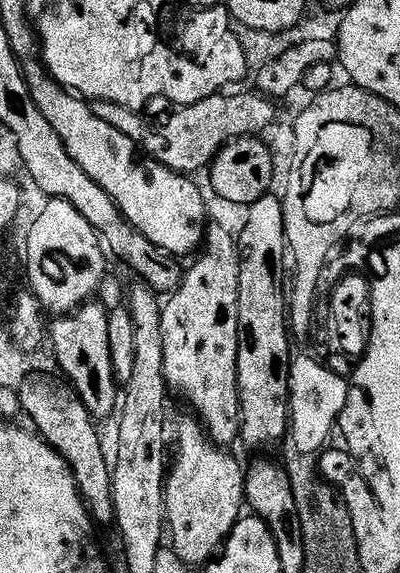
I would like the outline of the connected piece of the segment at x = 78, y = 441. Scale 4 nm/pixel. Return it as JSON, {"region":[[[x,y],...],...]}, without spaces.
{"region":[[[34,371],[31,375],[28,373],[21,376],[21,383],[18,384],[16,390],[18,400],[22,406],[22,415],[30,418],[33,430],[45,439],[47,445],[52,449],[56,449],[64,457],[64,461],[72,469],[74,480],[78,486],[78,491],[82,495],[82,500],[86,503],[86,510],[90,513],[90,518],[95,524],[108,525],[114,523],[114,502],[112,501],[112,463],[108,458],[108,451],[102,448],[102,439],[98,436],[96,420],[94,416],[88,413],[88,409],[84,405],[84,401],[80,401],[80,397],[74,392],[74,388],[61,374],[53,373],[49,375],[46,371]]]}

